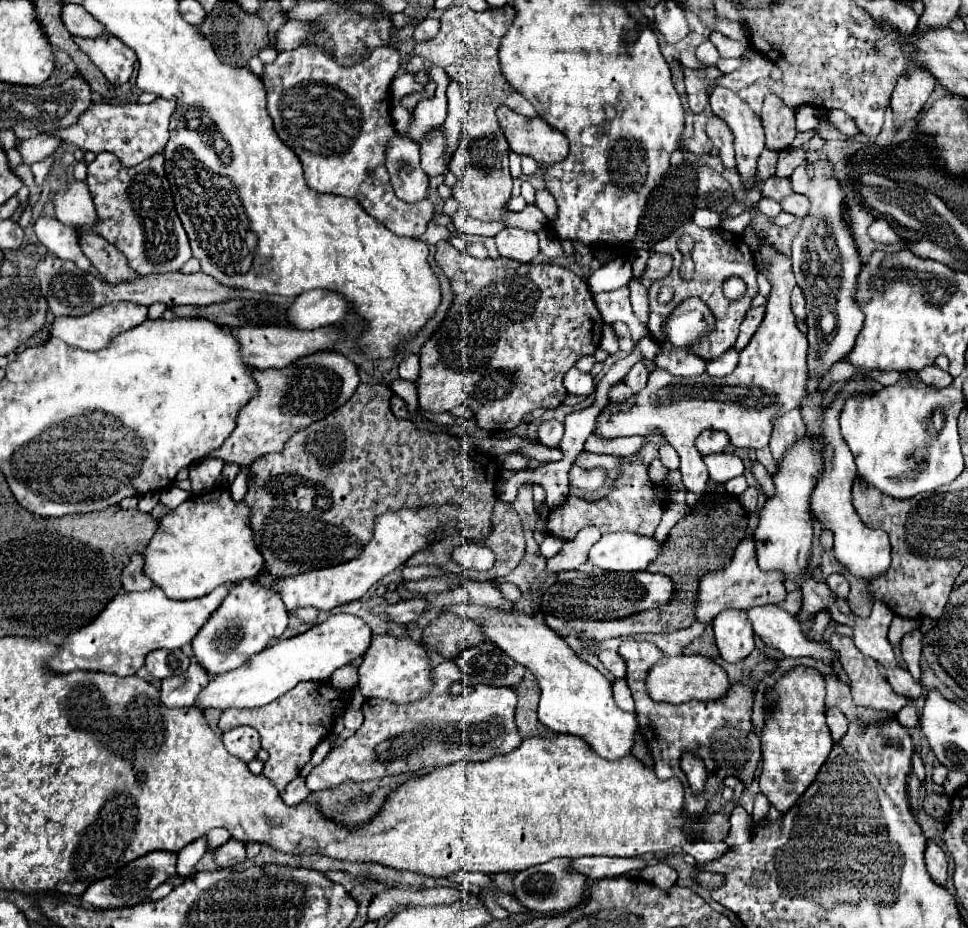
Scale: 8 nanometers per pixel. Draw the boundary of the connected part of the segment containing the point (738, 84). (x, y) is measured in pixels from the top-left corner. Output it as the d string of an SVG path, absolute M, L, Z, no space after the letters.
M753 55L749 61L743 61L739 69L735 69L729 75L721 75L715 79L715 85L729 87L733 91L739 91L758 79L769 77L773 67L773 61L767 59L765 55Z

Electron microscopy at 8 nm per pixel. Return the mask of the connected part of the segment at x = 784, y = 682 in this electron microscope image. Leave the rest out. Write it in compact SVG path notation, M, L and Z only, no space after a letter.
M795 667L779 679L767 697L773 701L773 707L761 733L763 771L759 787L769 803L779 813L785 813L815 781L833 747L829 727L825 723L825 679L813 669Z

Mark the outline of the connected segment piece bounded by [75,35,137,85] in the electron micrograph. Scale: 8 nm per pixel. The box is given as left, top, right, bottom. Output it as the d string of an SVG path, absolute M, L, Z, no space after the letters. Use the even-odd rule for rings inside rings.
M103 35L97 39L75 37L79 49L93 61L93 65L107 77L113 85L123 85L129 81L135 69L135 51L125 47L117 37Z

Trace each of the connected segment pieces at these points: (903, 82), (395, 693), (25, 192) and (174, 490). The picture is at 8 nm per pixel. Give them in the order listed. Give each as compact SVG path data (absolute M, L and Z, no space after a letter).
M911 69L903 73L895 85L893 97L891 97L891 111L893 111L893 127L901 129L907 121L915 119L929 95L935 89L935 79L929 71L923 69Z
M381 635L373 637L369 651L359 667L359 689L363 697L391 699L395 703L411 703L421 699L431 687L431 667L427 657L427 647L405 637Z
M21 187L21 189L17 191L17 199L19 199L19 205L17 205L15 213L13 213L13 221L19 221L21 213L23 213L25 209L27 209L27 199L29 199L29 189L27 189L27 187Z
M171 485L171 487L167 487L165 491L159 493L159 503L165 505L167 509L175 509L175 507L177 507L179 503L183 503L189 495L191 495L189 491L183 491L183 489L179 489L177 485Z

